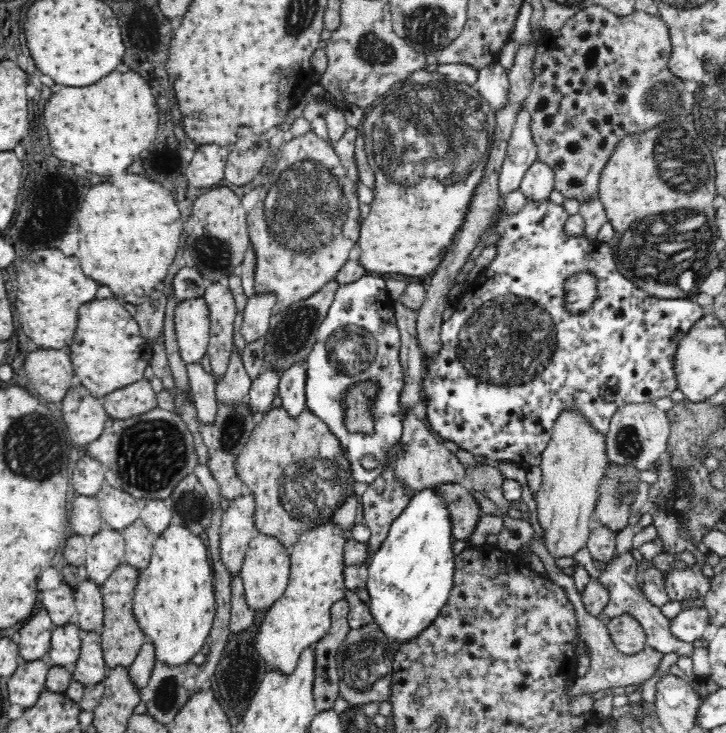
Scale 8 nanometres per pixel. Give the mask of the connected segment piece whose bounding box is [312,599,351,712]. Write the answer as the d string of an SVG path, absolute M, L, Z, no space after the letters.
M348 599L337 600L332 606L330 631L313 646L316 662L314 662L314 695L315 707L322 710L333 708L339 696L339 674L336 655L351 630L348 624L350 603Z

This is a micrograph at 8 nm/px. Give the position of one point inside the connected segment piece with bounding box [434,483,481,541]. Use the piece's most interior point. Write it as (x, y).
(465, 511)

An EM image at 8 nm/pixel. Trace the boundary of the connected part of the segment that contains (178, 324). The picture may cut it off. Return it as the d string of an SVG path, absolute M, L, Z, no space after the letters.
M203 298L182 300L175 307L175 333L180 356L188 364L200 362L207 352L210 313Z

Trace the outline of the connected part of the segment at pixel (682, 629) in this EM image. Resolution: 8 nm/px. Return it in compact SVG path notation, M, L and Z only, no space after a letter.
M706 607L683 608L676 617L670 620L671 634L674 634L678 640L693 643L703 638L708 624L710 619L708 619Z

